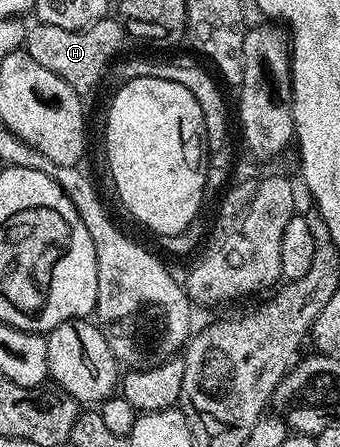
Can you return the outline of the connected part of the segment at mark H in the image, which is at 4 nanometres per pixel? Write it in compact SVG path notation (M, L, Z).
M116 18L99 20L82 30L62 30L62 26L50 26L39 22L33 23L33 25L33 28L31 25L27 29L24 38L24 48L30 54L30 58L34 58L34 62L38 62L38 66L46 66L46 70L58 74L58 78L62 78L72 89L81 94L87 94L103 76L105 79L106 73L114 60L112 55L119 50L120 43L126 40L124 25Z

